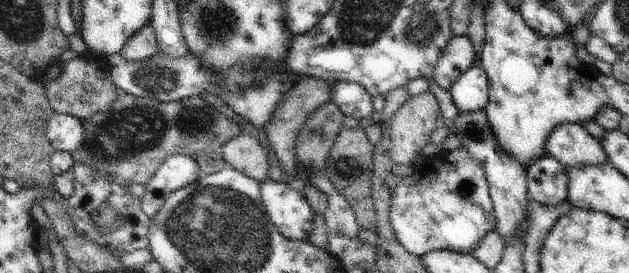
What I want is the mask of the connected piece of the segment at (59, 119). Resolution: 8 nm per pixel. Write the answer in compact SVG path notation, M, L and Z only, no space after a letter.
M55 112L49 118L46 137L56 151L73 154L81 148L85 134L84 122L76 116Z

